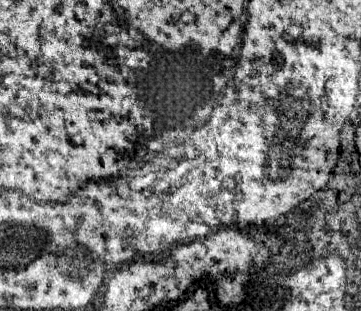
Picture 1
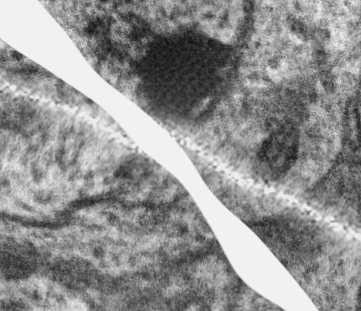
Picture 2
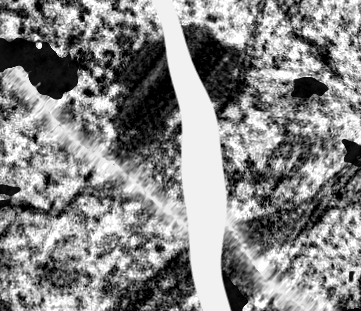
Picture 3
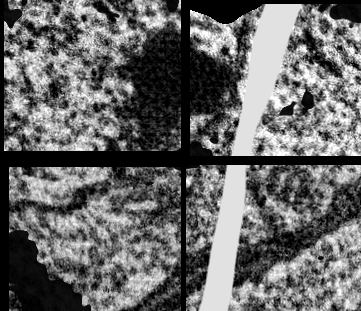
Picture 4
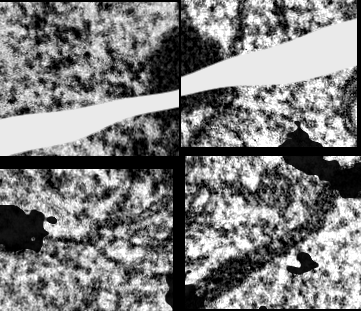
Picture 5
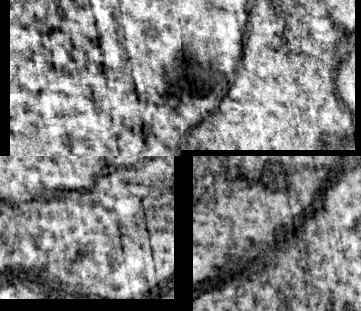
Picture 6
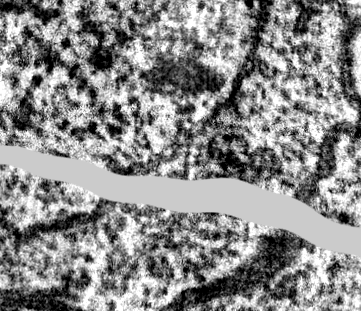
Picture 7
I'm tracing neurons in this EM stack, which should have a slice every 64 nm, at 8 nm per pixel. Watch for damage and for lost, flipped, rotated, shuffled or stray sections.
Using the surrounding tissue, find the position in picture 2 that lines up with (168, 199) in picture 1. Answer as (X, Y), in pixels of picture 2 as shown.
(165, 211)

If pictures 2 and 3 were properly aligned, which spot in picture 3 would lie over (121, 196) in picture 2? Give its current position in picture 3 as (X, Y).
(120, 186)

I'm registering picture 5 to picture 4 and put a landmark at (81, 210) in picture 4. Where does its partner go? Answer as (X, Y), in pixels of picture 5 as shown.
(89, 242)

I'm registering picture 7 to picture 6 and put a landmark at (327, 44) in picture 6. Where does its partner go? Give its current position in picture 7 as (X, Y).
(338, 37)

